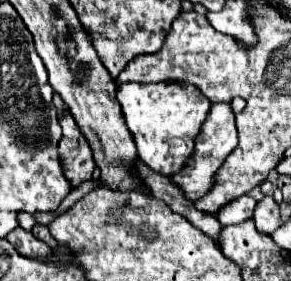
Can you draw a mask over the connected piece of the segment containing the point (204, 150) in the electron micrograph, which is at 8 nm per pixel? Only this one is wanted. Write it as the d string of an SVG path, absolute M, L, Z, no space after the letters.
M230 103L213 104L208 113L208 119L204 123L204 129L200 131L200 135L196 139L194 157L188 159L188 163L184 165L182 171L172 175L172 181L184 189L184 193L190 201L200 199L204 195L204 191L210 191L210 187L214 183L214 173L224 163L224 159L232 153L236 143L238 143L238 137L236 137L236 125L234 125L234 111L232 111Z

